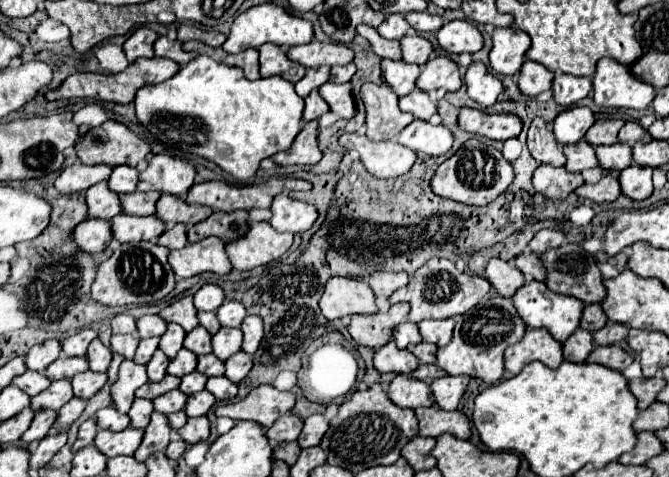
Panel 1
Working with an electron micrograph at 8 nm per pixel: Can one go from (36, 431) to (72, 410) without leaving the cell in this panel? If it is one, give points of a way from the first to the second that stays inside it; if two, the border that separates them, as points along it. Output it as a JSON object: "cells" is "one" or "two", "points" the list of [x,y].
{"cells":"two","points":[[48,435],[49,430],[57,421],[58,411]]}

